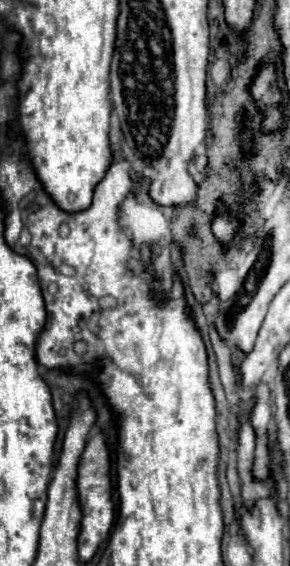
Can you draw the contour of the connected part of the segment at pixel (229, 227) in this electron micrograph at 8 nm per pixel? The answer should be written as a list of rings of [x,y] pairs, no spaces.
[[[215,216],[213,220],[213,232],[221,242],[227,242],[233,238],[237,224],[229,216]]]

